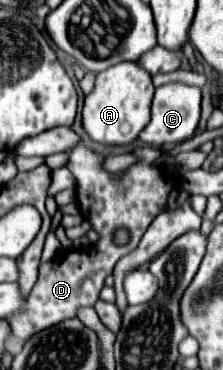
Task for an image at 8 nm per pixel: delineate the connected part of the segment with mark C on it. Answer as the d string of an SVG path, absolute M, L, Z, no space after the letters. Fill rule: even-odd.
M169 83L169 85L157 87L153 105L151 105L151 121L139 133L139 139L151 147L163 147L169 143L191 139L195 135L199 115L201 115L201 89L199 87L191 87L183 83Z

